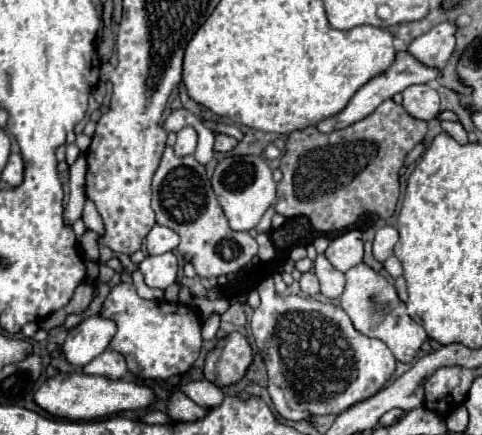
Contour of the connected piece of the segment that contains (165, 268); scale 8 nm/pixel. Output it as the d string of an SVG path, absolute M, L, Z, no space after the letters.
M162 253L162 255L148 255L140 263L140 271L144 273L144 281L150 287L166 289L176 281L178 273L178 259L174 253Z

